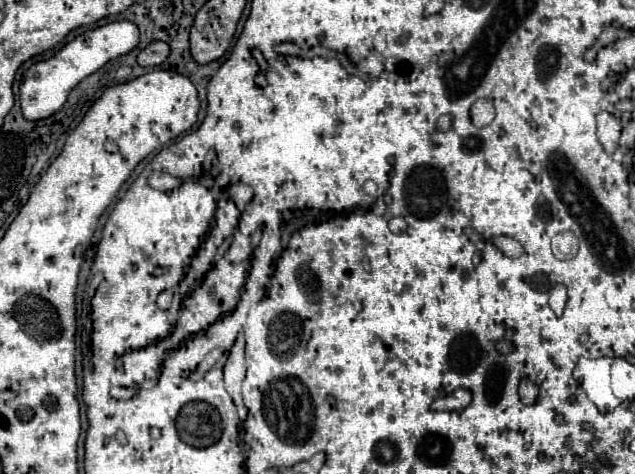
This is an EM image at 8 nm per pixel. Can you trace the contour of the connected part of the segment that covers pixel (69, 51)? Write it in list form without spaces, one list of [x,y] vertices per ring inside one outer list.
[[[112,21],[108,25],[102,25],[102,27],[96,27],[92,31],[78,35],[74,41],[64,45],[64,49],[60,49],[54,57],[34,63],[26,71],[24,83],[20,87],[20,107],[22,107],[24,119],[38,121],[38,119],[46,119],[46,117],[54,115],[66,103],[68,93],[84,77],[96,73],[110,59],[130,53],[136,45],[138,45],[138,27],[130,21]]]

